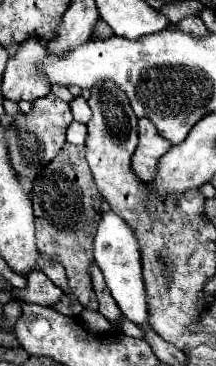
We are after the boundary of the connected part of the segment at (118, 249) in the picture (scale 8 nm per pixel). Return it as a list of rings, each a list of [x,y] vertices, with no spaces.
[[[112,211],[104,213],[98,223],[98,231],[94,237],[94,259],[104,273],[106,285],[108,285],[114,301],[118,303],[122,315],[126,315],[136,325],[148,323],[146,291],[144,291],[144,281],[142,281],[142,261],[140,261],[138,241],[134,237],[132,229],[126,225],[126,221]]]

